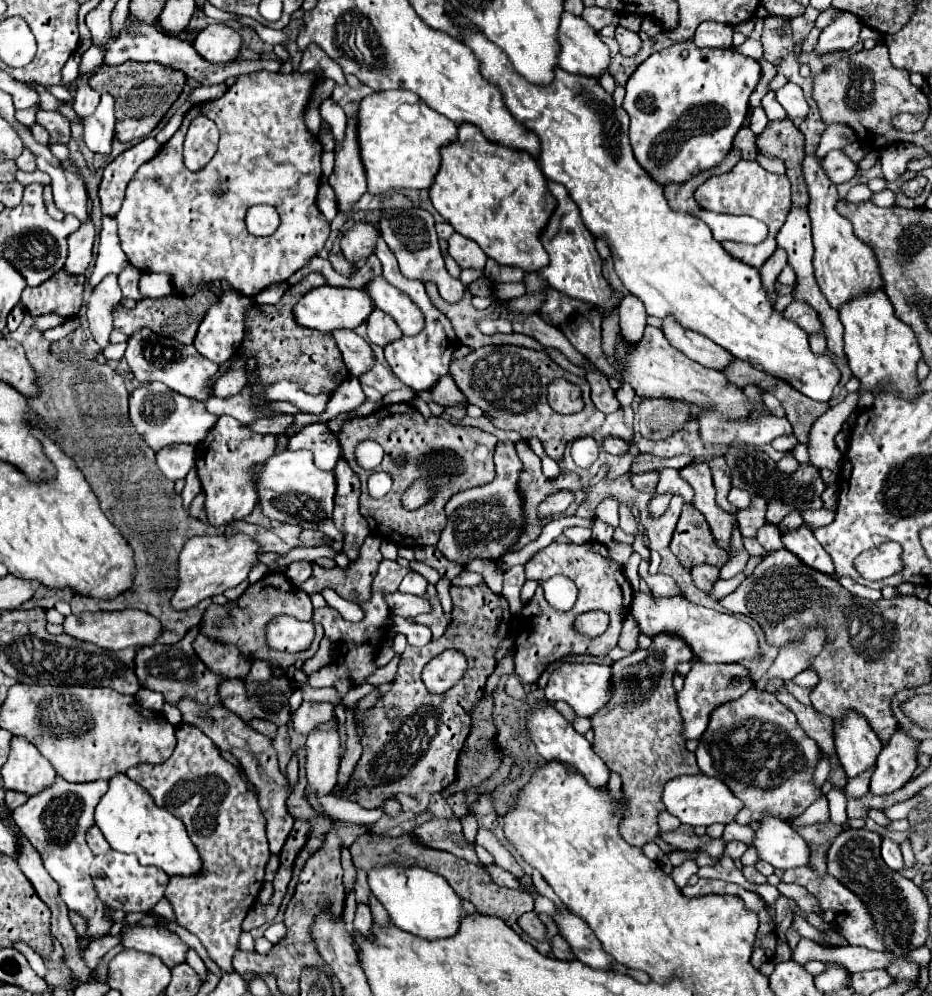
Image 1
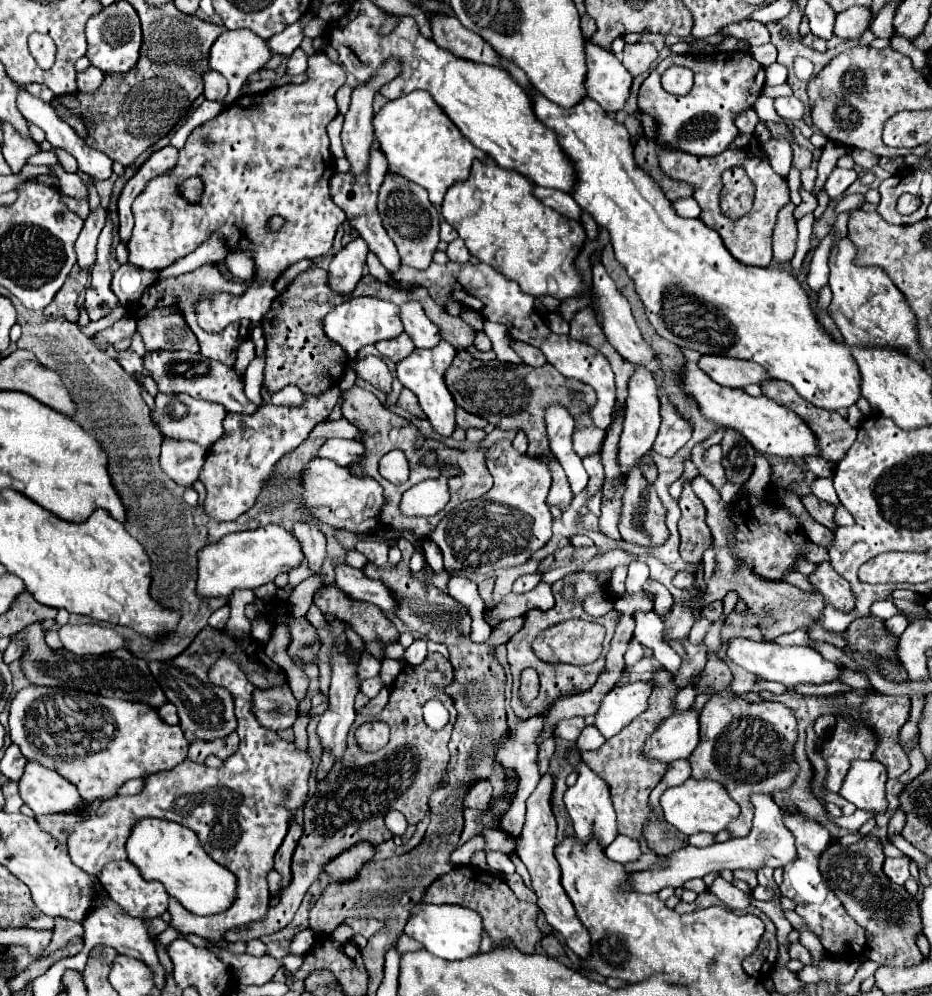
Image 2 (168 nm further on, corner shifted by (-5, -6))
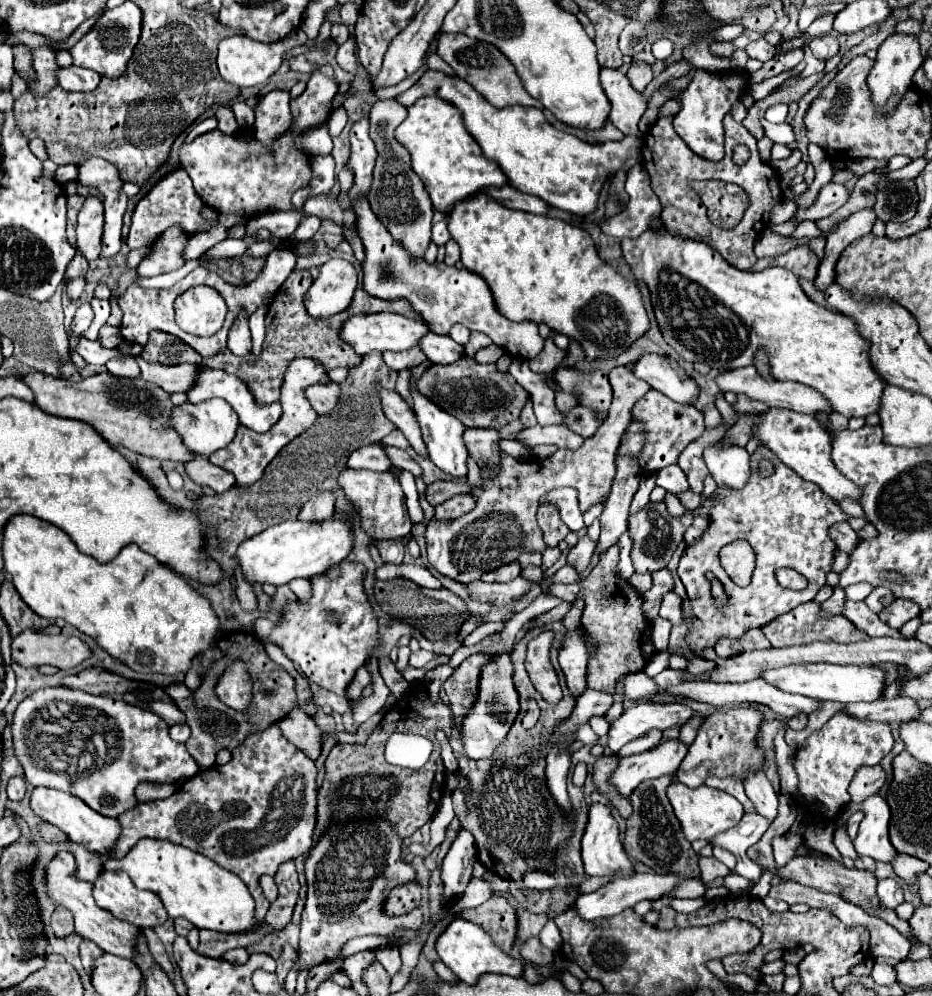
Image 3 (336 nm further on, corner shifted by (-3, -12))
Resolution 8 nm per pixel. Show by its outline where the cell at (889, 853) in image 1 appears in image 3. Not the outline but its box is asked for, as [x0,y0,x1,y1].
[878,879,904,909]

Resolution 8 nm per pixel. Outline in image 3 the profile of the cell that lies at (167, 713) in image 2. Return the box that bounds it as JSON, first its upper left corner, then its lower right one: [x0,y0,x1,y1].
[170,723,190,743]

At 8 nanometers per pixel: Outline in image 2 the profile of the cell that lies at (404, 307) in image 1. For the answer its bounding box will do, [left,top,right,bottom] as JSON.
[402,301,440,349]

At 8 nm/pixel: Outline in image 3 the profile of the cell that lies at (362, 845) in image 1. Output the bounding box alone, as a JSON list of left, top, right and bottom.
[458,895,518,953]

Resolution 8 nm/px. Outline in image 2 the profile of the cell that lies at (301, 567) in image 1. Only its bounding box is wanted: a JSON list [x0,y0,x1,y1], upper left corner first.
[294,523,326,573]

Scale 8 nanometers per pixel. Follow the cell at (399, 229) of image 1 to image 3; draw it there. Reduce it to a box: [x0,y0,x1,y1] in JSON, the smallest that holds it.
[368,99,434,259]

